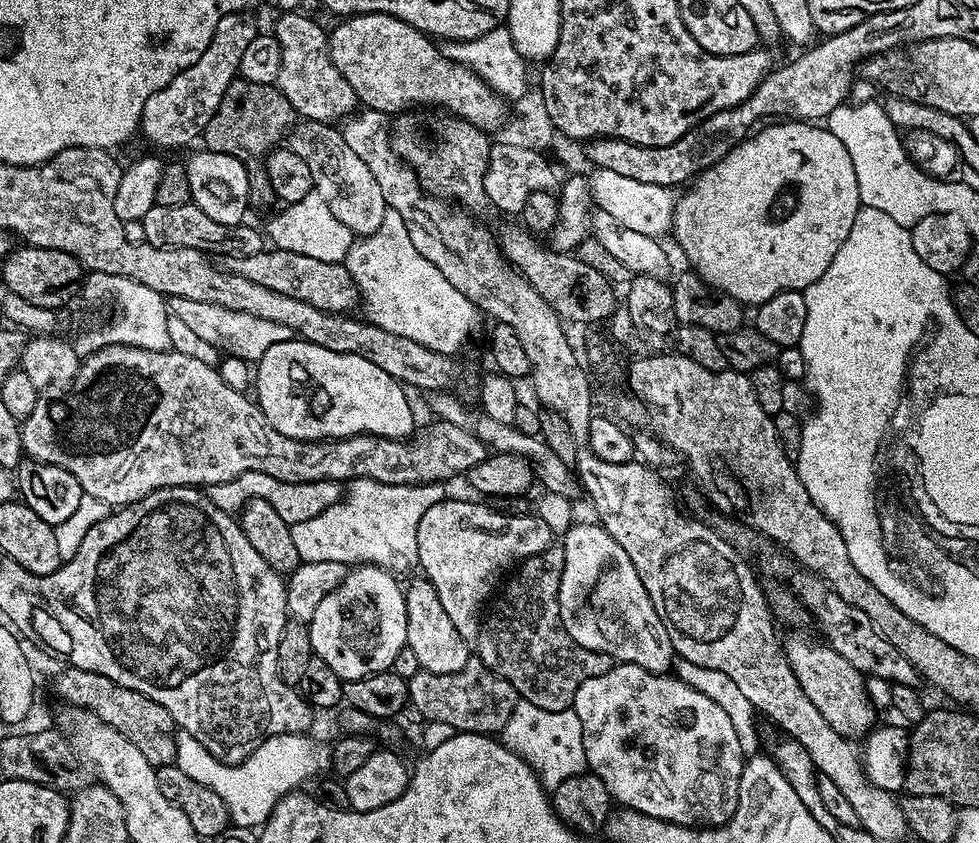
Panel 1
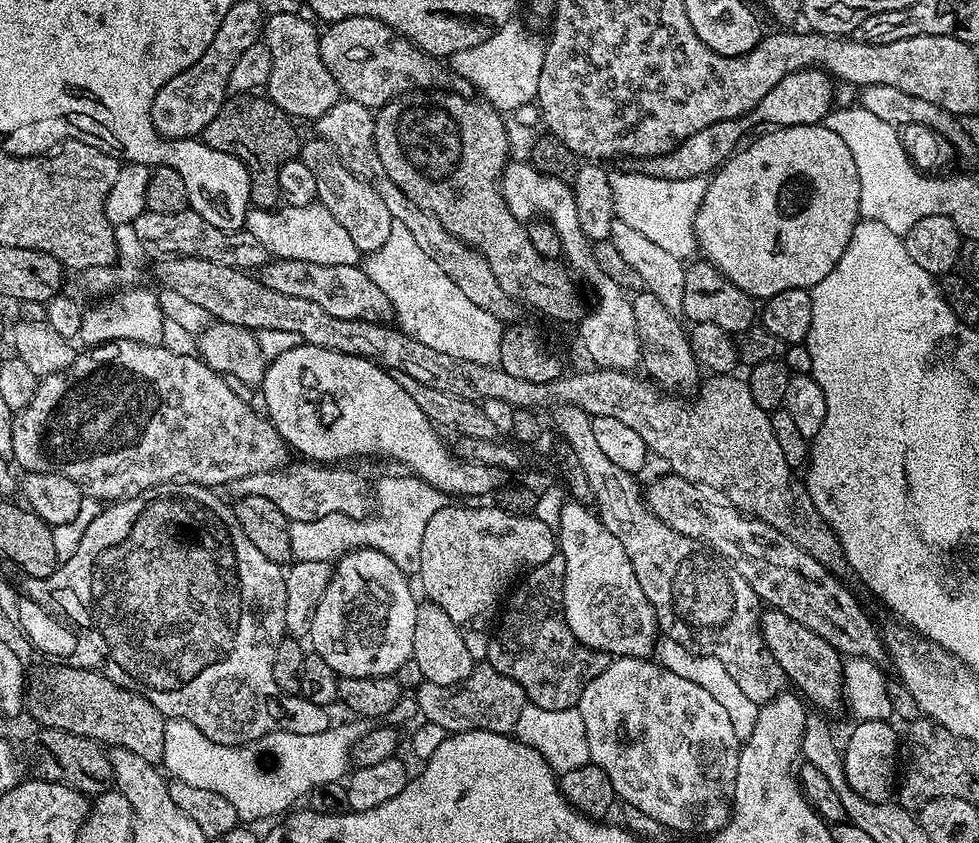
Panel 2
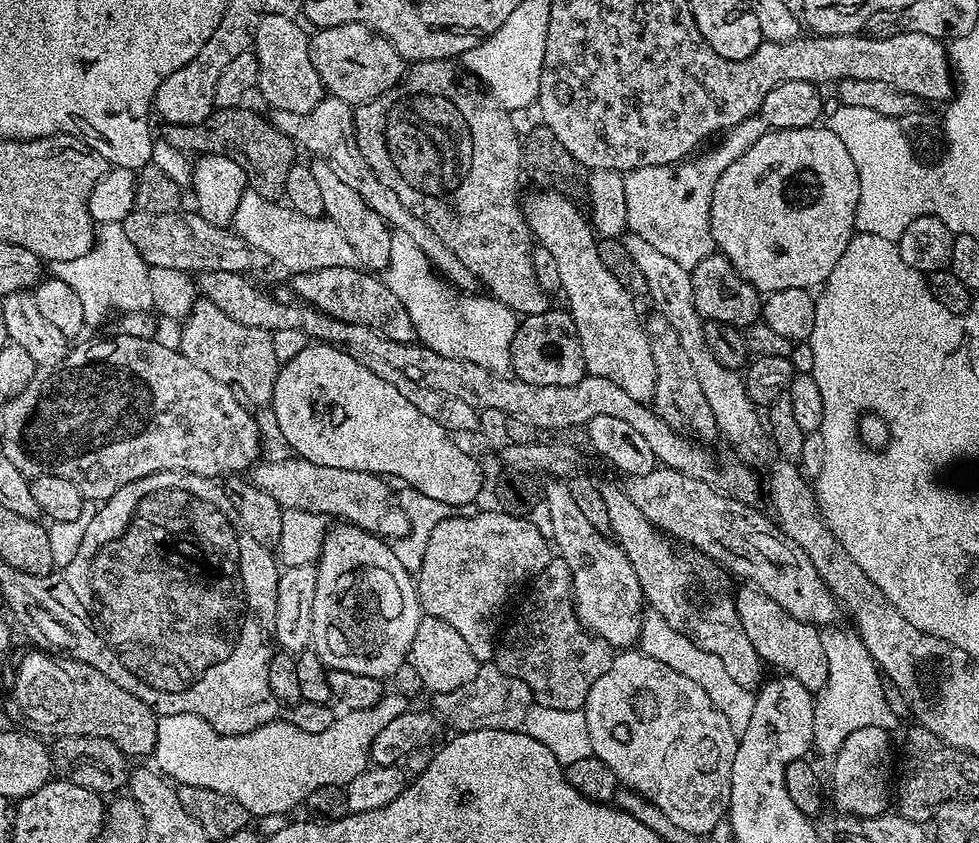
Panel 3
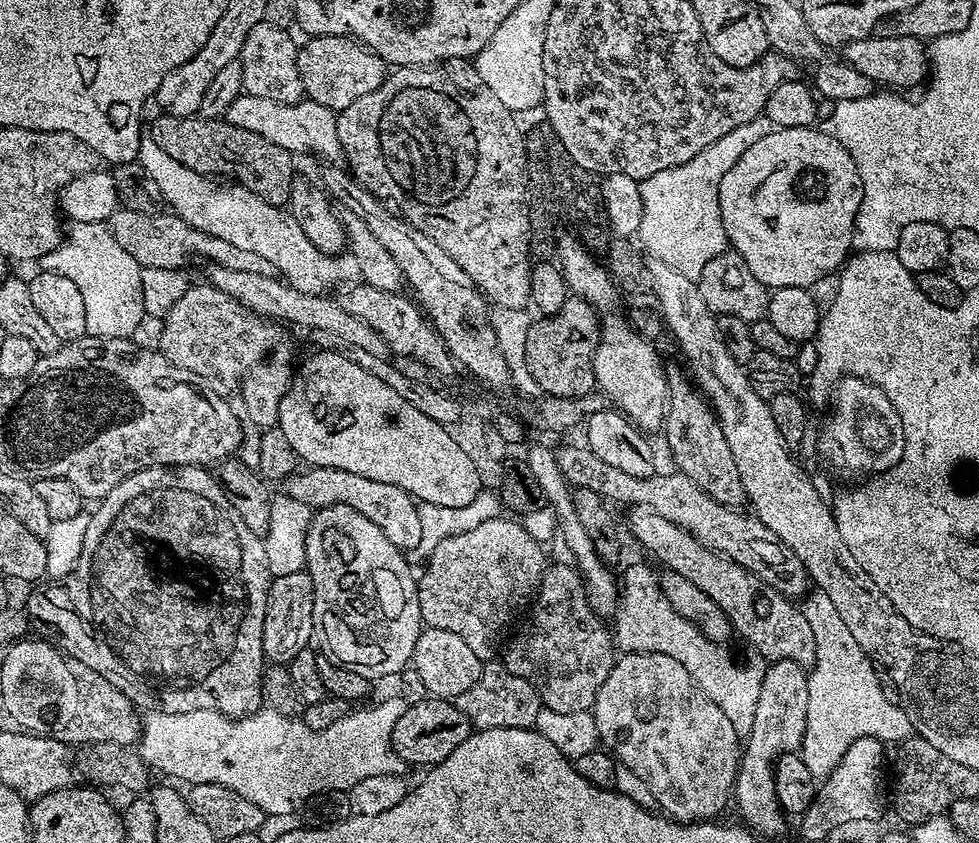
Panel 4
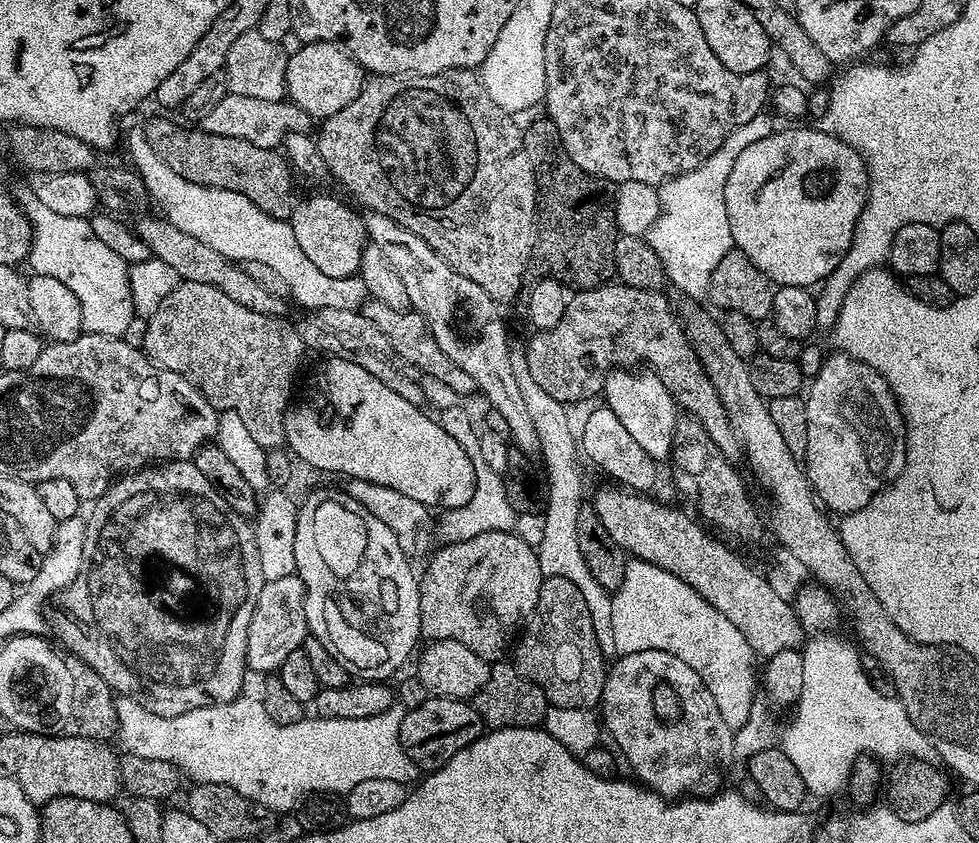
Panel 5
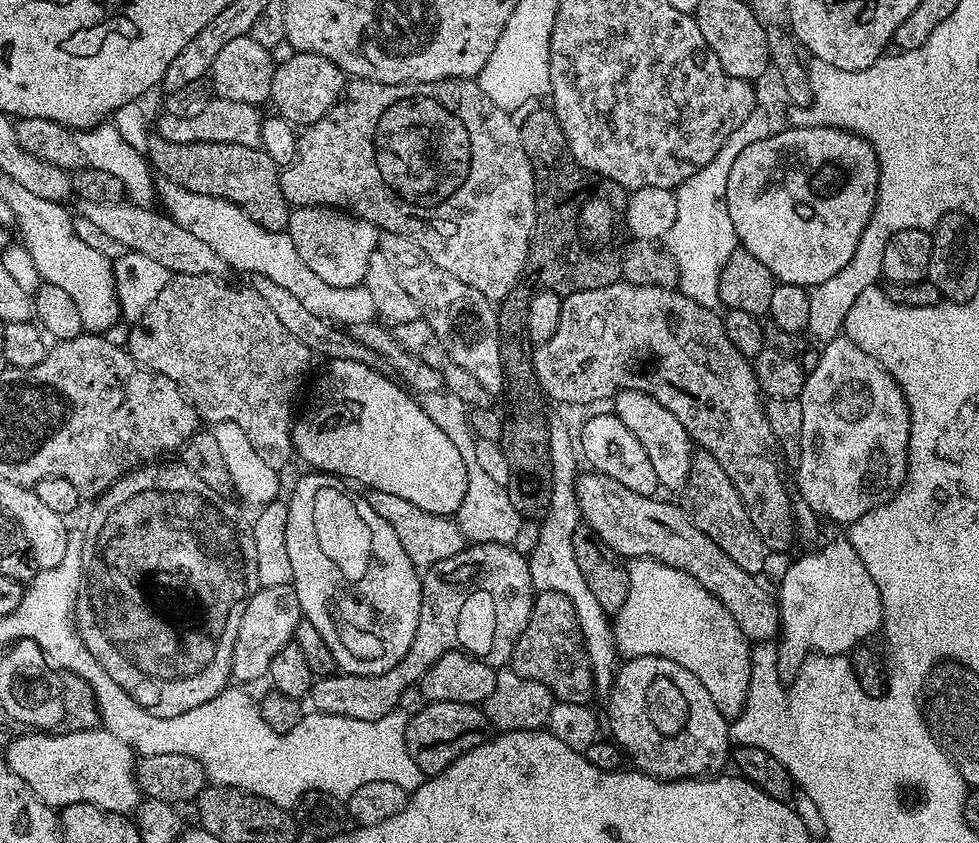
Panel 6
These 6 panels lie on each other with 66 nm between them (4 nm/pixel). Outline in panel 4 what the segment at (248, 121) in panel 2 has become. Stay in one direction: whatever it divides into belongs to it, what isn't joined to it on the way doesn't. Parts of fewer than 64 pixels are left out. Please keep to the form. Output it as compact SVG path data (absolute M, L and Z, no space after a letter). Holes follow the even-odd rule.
M160 114L157 117L150 128L150 134L154 142L158 142L158 146L166 150L166 154L170 154L170 158L174 158L174 162L182 162L182 166L188 166L200 176L209 178L217 178L216 176L220 175L236 176L235 183L241 188L250 190L258 198L277 206L287 205L290 186L294 179L293 153L286 151L282 146L274 146L274 142L266 142L266 138L250 130L242 130L234 126L223 118L219 120L184 118L177 123L180 124L177 128L171 128L171 124L174 124L173 117L167 114Z

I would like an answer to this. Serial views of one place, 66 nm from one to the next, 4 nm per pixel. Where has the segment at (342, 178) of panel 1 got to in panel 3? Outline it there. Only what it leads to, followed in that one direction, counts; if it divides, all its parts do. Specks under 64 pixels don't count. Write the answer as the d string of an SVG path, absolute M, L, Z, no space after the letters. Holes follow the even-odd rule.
M313 159L310 164L314 179L322 189L322 206L324 207L324 216L333 220L346 234L346 242L354 249L354 254L358 254L358 265L361 269L367 270L373 274L383 273L390 262L390 242L392 241L392 232L390 225L379 212L369 208L368 204L358 194L358 190L350 190L334 170L324 160Z

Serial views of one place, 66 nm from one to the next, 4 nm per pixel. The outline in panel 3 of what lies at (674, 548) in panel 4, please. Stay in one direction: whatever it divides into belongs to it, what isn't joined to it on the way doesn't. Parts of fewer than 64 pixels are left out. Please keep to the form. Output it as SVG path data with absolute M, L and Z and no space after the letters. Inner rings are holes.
M740 586L744 588L735 589L736 609L738 616L742 622L742 630L746 630L746 638L750 638L750 642L754 642L754 650L758 650L761 660L765 665L772 664L781 673L798 678L798 682L802 682L802 686L806 686L809 692L816 694L824 687L828 681L828 663L826 662L826 654L824 653L825 641L820 641L821 629L815 624L807 624L798 618L794 618L794 614L786 614L786 610L782 610L782 606L778 606L778 602L774 602L774 598L766 598L766 594L762 594L762 590L751 586Z

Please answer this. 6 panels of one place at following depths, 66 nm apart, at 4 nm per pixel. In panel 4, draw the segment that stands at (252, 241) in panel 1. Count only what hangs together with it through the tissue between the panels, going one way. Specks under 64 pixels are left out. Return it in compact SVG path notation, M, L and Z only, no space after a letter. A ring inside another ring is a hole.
M123 206L117 207L116 213L106 221L110 234L114 234L114 242L134 258L141 268L158 268L161 270L184 270L191 260L204 260L208 264L226 266L226 270L247 270L250 274L266 274L276 276L274 262L262 258L262 254L254 254L254 250L242 250L222 238L214 238L201 228L190 226L175 214L142 214Z

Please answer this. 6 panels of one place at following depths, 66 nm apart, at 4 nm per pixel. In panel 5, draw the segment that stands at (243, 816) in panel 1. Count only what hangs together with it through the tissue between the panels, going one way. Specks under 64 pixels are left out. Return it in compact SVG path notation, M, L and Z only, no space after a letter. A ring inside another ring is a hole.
M241 694L225 704L211 704L177 716L155 716L137 700L120 696L115 701L118 740L124 743L123 751L129 756L170 762L185 777L193 776L193 781L230 786L238 790L238 794L266 806L273 813L295 809L313 794L346 794L354 790L358 782L366 782L366 778L391 778L405 786L417 783L416 763L408 757L400 741L400 727L405 714L403 705L393 703L390 710L374 714L374 718L305 718L293 724L276 724L270 714L266 714L263 699L256 697L255 700L248 695Z

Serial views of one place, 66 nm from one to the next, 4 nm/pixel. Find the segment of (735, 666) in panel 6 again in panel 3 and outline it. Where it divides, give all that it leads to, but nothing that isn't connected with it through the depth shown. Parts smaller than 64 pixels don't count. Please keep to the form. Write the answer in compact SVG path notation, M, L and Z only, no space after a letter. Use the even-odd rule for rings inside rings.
M652 610L645 615L638 648L650 658L658 658L658 662L666 662L670 670L678 670L678 674L686 674L690 682L698 682L698 686L702 686L702 690L710 694L710 702L714 702L714 706L718 706L718 710L726 714L726 722L730 722L730 726L738 734L744 732L746 726L750 726L750 714L754 714L756 701L753 689L744 688L734 678L730 678L726 666L722 666L722 658L702 650L690 638L678 634L678 630L671 628L666 618L662 618L662 614Z

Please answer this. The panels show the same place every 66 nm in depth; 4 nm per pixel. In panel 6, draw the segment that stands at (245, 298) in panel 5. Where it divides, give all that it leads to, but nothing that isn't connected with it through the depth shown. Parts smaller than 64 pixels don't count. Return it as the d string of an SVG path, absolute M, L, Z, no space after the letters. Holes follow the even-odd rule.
M80 200L79 215L85 220L94 222L98 230L103 230L116 242L122 242L124 248L130 252L146 254L153 262L159 262L166 266L166 270L177 276L186 274L202 274L203 276L218 276L221 278L229 275L230 269L225 260L218 258L218 254L211 246L206 246L190 230L182 230L178 222L174 222L171 216L155 207L143 208L137 204L127 202L86 202Z

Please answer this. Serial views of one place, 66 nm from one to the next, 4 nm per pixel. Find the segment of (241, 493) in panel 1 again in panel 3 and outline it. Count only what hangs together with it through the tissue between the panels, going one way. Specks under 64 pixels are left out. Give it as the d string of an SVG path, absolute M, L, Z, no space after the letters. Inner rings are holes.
M299 458L291 459L272 460L269 464L260 462L250 472L252 484L270 494L283 509L306 510L310 514L335 518L337 521L353 524L354 527L372 532L375 536L381 538L396 540L407 532L408 519L406 518L406 510L400 505L397 493L395 491L392 493L392 488L388 485L391 483L385 477L377 476L374 472L338 470L334 466L318 466L314 462L306 462Z

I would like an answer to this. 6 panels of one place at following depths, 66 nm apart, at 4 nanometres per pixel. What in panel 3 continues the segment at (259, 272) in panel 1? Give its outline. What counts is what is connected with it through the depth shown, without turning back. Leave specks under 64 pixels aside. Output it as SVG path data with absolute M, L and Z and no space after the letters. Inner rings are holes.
M330 266L322 270L297 272L291 277L290 287L303 303L334 320L370 326L394 342L413 343L417 339L414 322L406 314L406 306L394 295L379 275L359 267Z

